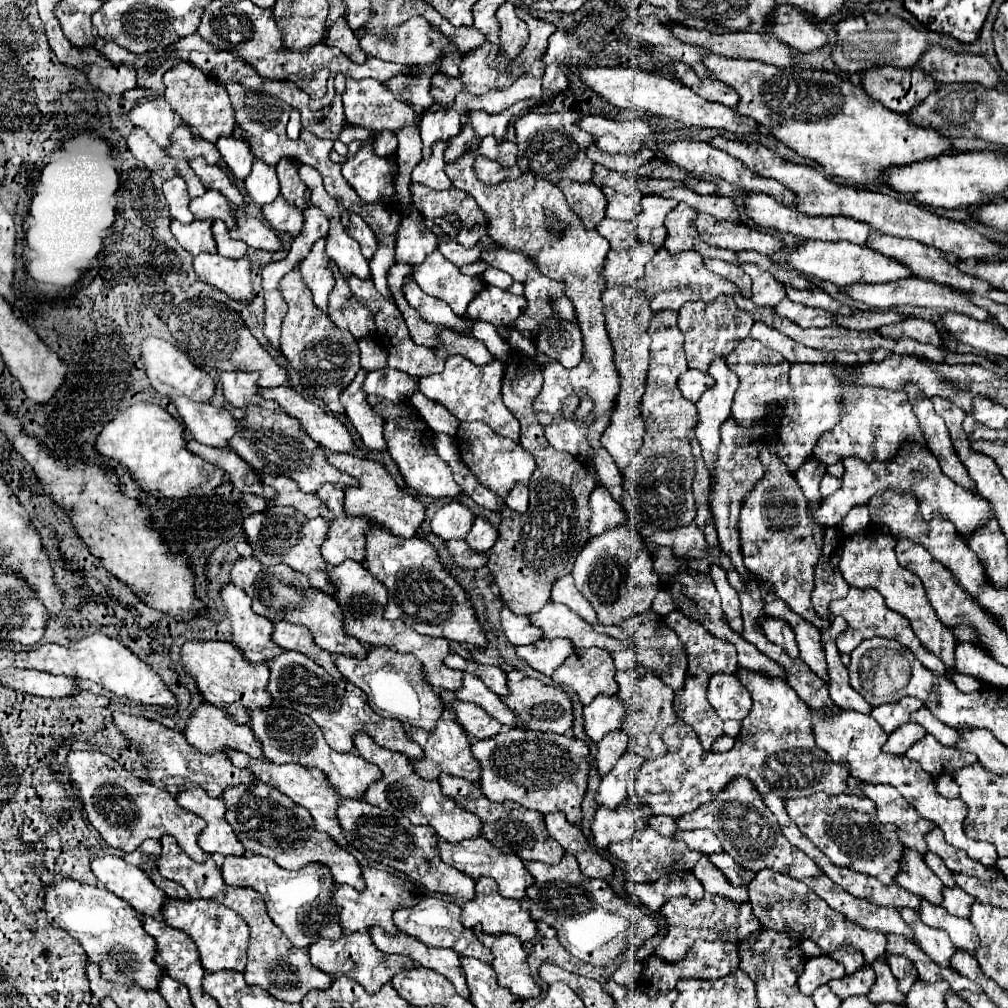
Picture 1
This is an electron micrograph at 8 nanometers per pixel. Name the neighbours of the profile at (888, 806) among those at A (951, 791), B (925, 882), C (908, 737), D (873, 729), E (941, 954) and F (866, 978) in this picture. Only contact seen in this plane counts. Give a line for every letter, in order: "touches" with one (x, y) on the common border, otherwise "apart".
A: apart
B: touches (917, 851)
C: apart
D: touches (905, 799)
E: apart
F: apart

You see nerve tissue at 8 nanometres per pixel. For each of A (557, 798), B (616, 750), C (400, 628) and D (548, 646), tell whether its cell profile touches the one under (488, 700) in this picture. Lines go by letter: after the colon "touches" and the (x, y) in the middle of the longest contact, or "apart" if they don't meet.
A: touches (510, 728)
B: apart
C: touches (461, 683)
D: apart

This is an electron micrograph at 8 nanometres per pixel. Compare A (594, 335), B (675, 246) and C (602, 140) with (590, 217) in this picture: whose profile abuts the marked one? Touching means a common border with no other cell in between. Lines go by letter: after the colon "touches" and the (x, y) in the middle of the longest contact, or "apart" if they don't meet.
A: touches (573, 212)
B: apart
C: apart

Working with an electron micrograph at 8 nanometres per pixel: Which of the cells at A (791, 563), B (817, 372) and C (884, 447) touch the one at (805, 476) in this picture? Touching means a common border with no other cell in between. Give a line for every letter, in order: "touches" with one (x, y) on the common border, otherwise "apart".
A: touches (803, 492)
B: touches (801, 465)
C: touches (818, 461)

